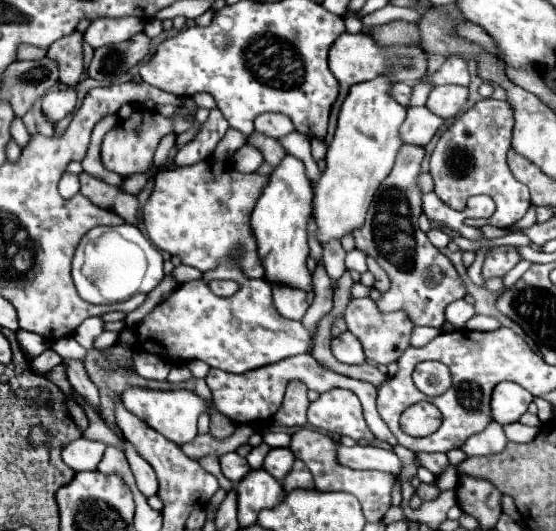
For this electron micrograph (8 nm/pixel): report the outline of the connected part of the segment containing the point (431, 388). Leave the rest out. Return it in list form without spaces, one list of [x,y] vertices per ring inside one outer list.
[[[419,362],[415,366],[413,382],[427,396],[441,396],[451,384],[451,374],[441,362]]]

